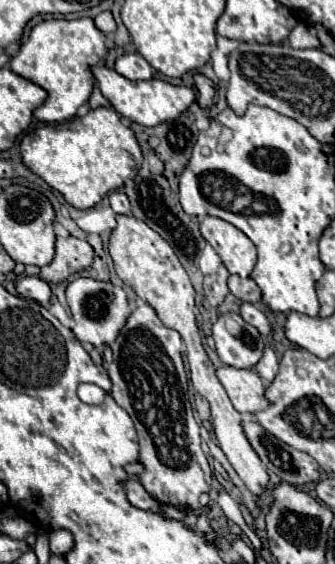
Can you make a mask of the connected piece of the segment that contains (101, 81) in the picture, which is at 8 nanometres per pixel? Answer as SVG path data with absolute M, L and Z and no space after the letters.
M94 66L92 72L98 80L98 86L100 86L102 94L112 102L112 106L122 116L126 116L128 120L132 120L136 124L142 124L142 126L156 126L156 124L174 120L182 112L186 112L188 106L196 100L194 88L188 88L188 86L174 86L174 84L168 84L168 82L158 80L158 78L134 82L134 80L128 80L128 78L120 76L118 72L106 68L106 66Z

